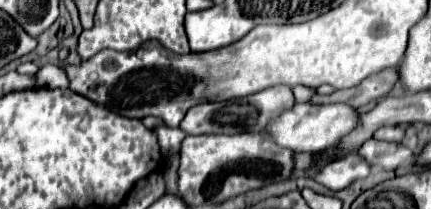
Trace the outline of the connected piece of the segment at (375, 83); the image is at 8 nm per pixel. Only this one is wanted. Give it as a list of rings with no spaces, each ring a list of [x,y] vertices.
[[[398,67],[394,69],[382,69],[382,73],[372,73],[366,77],[366,81],[358,83],[350,89],[338,89],[330,95],[316,95],[312,97],[314,103],[348,103],[354,107],[368,105],[370,101],[388,95],[388,91],[398,81]]]

